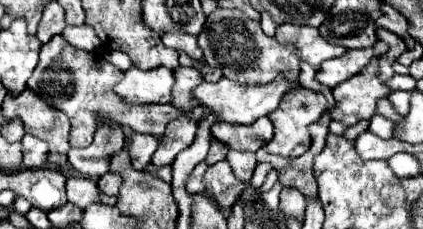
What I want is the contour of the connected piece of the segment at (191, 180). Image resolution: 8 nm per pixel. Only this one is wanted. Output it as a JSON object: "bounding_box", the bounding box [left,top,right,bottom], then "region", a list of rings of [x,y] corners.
{"bounding_box":[187,163,207,195],"region":[[[199,163],[193,171],[191,171],[191,175],[187,177],[187,191],[193,195],[193,193],[203,193],[203,173],[205,173],[205,169],[207,169],[207,165],[205,163]]]}

